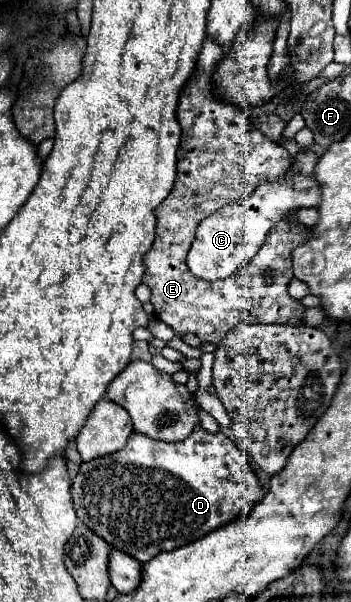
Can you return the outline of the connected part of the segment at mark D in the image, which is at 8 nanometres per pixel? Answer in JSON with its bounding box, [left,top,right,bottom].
[70,425,264,563]

